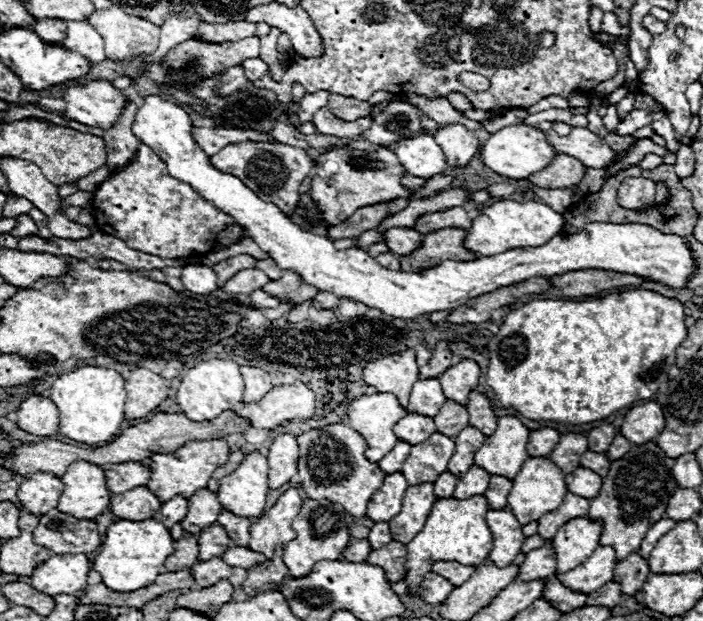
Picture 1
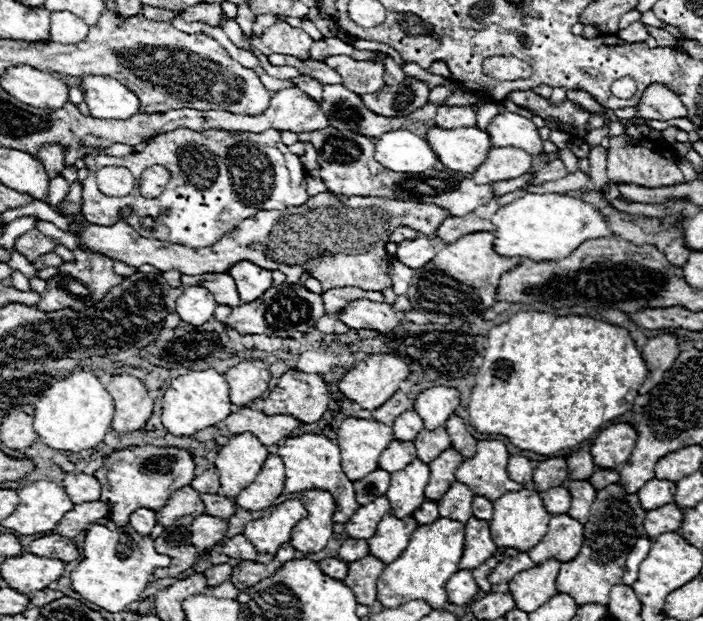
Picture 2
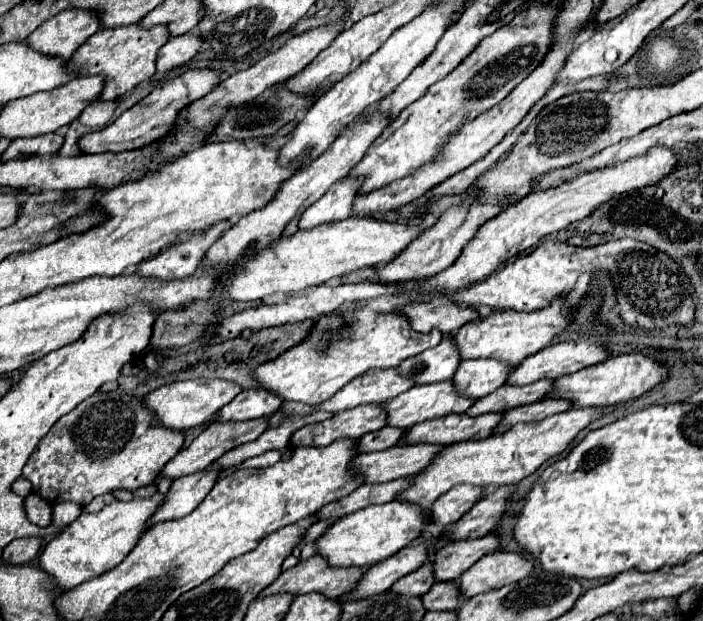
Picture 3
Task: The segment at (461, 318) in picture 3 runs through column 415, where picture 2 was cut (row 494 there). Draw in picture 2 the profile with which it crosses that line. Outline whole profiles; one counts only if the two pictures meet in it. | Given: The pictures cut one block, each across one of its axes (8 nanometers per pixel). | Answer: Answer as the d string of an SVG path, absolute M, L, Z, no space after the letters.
M306 490L302 502L308 510L308 516L292 528L290 544L302 554L320 552L334 532L334 500L326 490Z

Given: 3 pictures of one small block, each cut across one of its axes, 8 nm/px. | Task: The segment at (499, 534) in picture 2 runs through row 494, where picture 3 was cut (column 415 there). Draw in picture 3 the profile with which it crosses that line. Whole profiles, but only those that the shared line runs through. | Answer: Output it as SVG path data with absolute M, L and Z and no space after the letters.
M392 500L344 516L340 522L332 524L328 532L316 540L316 544L318 552L332 566L374 566L394 556L412 540L420 538L422 530L424 530L422 508L418 504L408 504L406 500Z

